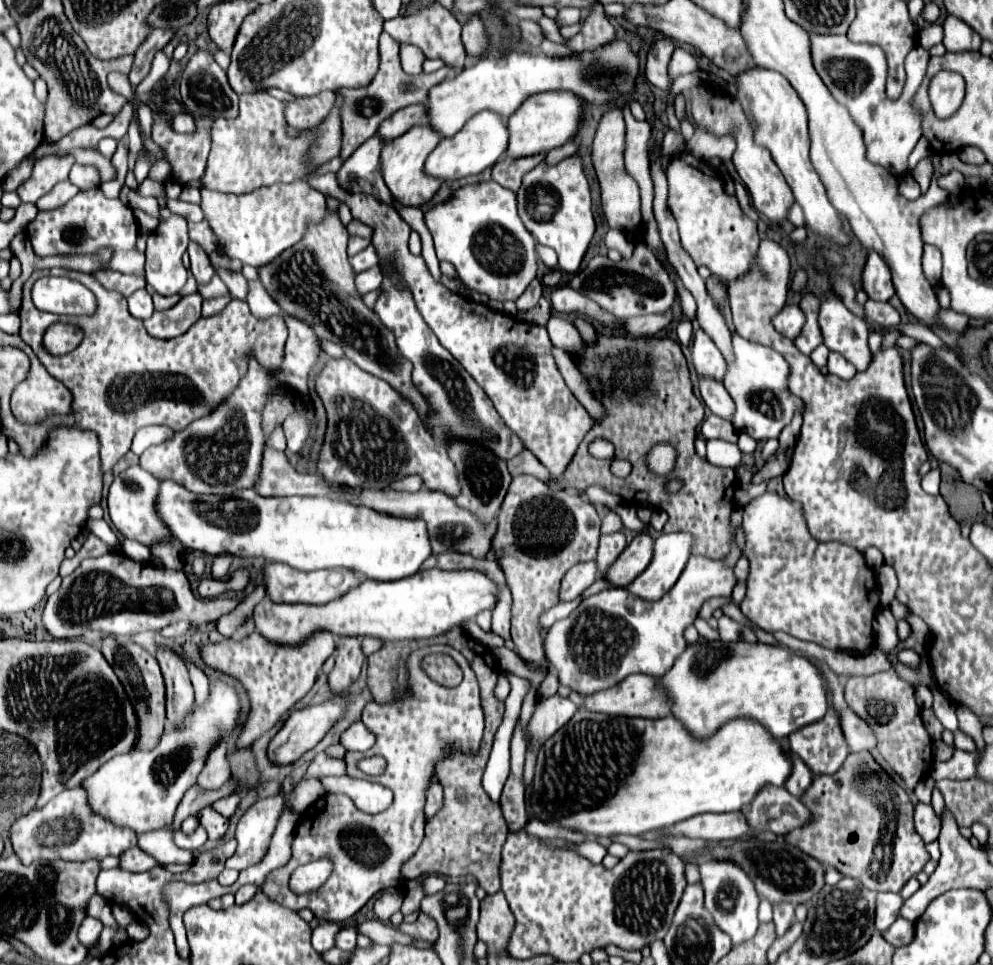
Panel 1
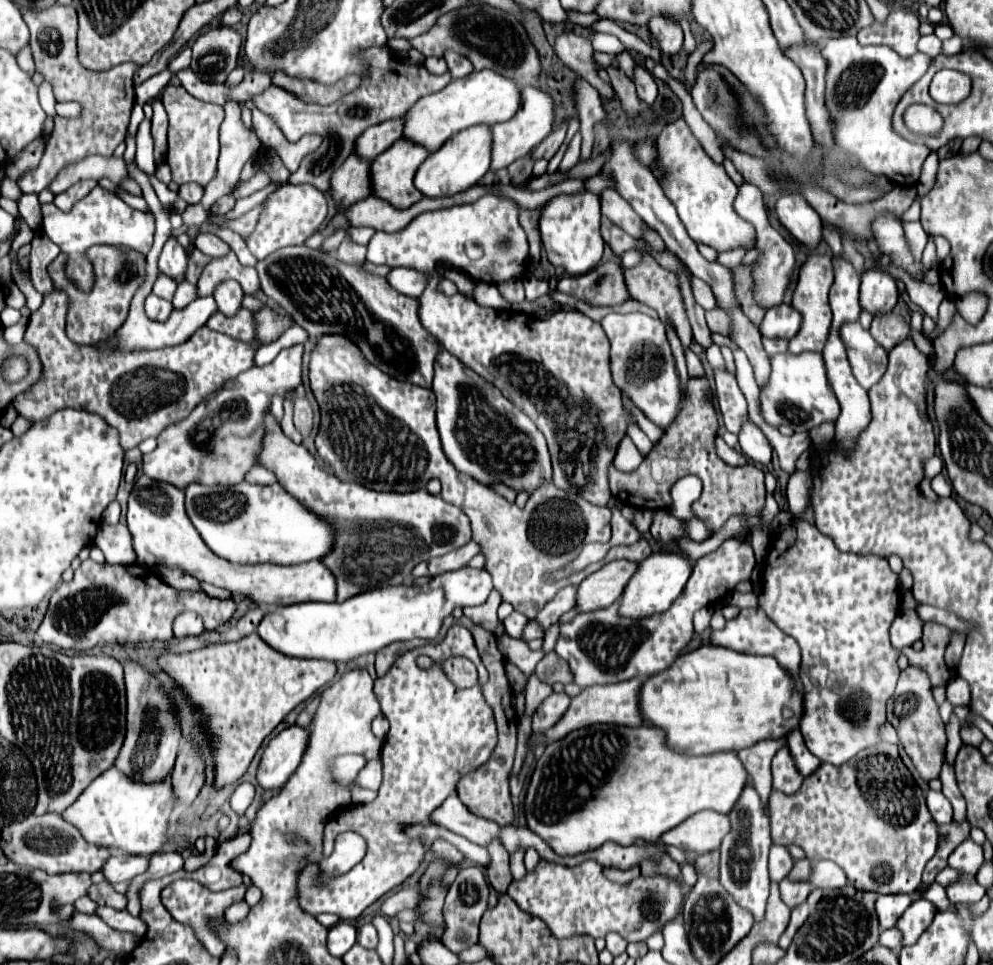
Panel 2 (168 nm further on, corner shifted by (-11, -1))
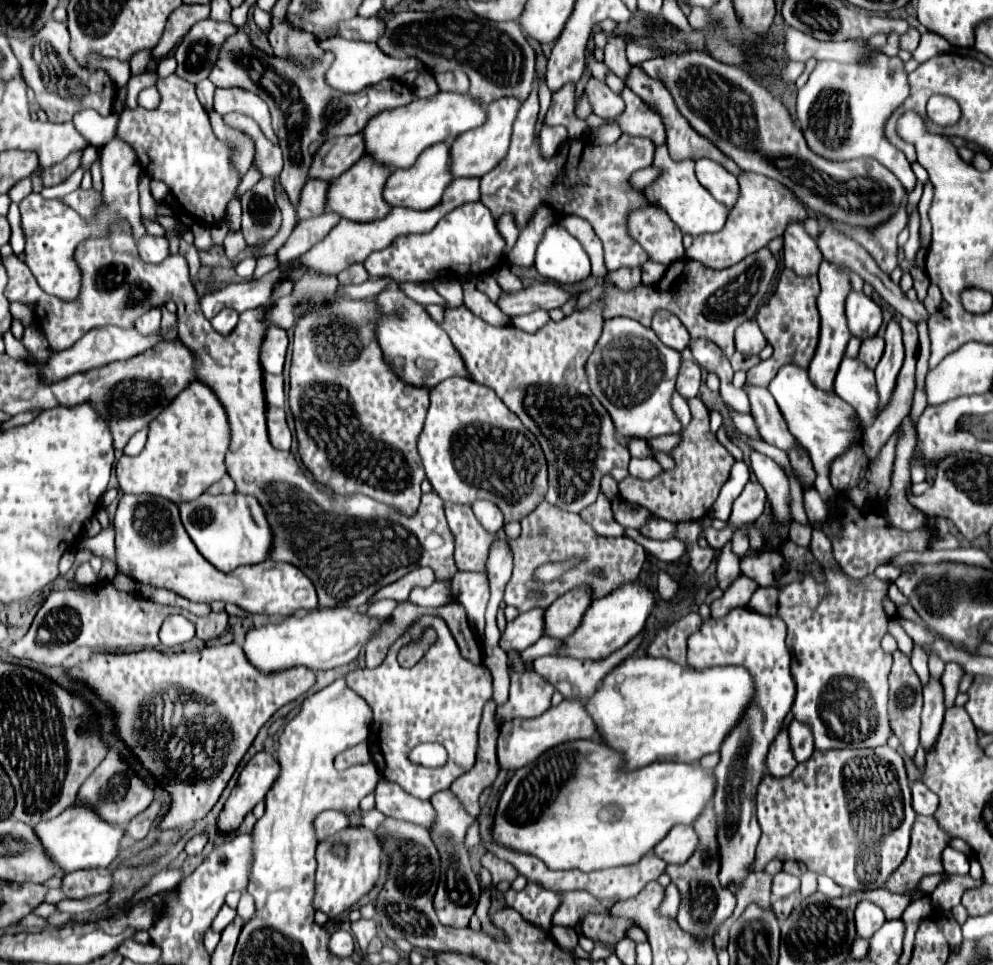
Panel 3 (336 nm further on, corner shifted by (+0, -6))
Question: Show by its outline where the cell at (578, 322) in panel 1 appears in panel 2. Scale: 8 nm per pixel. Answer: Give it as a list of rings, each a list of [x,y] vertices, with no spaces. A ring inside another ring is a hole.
[[[623,398],[624,405],[626,407],[629,407],[633,414],[635,415],[636,421],[638,423],[638,426],[640,429],[649,437],[649,439],[653,442],[653,444],[657,444],[662,437],[664,430],[660,427],[657,427],[654,423],[651,423],[645,415],[637,407],[633,405],[631,401],[629,401],[627,398]]]

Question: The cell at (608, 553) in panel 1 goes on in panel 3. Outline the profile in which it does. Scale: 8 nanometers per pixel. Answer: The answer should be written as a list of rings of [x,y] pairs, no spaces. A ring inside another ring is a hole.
[[[600,492],[598,500],[588,506],[586,510],[582,510],[580,514],[588,524],[592,524],[592,528],[596,530],[596,534],[600,536],[610,536],[610,538],[616,538],[616,536],[622,536],[624,534],[624,528],[614,520],[614,512],[612,512],[612,506],[610,502],[606,500],[606,496]]]

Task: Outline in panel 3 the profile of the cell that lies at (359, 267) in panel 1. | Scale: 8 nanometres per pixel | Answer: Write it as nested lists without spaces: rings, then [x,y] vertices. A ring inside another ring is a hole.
[[[482,202],[464,204],[446,214],[430,232],[410,234],[392,242],[380,252],[372,252],[364,260],[370,278],[390,276],[396,282],[430,282],[440,276],[472,276],[494,272],[504,260],[506,242],[496,230],[492,212]]]

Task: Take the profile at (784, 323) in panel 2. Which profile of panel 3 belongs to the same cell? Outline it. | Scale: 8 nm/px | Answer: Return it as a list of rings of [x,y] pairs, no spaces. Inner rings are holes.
[[[748,320],[740,328],[736,328],[736,350],[750,356],[758,354],[766,344],[768,340],[764,338],[764,332],[760,330],[756,320]]]

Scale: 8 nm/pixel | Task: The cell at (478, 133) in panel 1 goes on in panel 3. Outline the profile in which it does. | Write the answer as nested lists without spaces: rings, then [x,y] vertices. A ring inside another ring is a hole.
[[[440,142],[440,144],[424,150],[424,154],[420,154],[420,158],[416,160],[416,164],[412,168],[394,170],[394,174],[386,182],[384,198],[392,206],[406,206],[412,210],[430,210],[432,206],[440,204],[442,194],[452,180],[454,180],[454,176],[450,174],[450,144]]]

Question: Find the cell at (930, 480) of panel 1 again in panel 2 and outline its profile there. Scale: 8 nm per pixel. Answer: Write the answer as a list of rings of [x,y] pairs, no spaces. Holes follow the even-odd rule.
[[[943,473],[931,479],[931,489],[933,489],[939,497],[951,497],[951,491],[953,491],[951,485],[949,485],[949,481],[945,479]]]

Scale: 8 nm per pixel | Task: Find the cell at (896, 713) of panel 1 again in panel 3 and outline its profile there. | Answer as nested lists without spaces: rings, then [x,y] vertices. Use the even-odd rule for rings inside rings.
[[[900,650],[894,652],[894,666],[890,672],[890,700],[888,718],[892,732],[898,736],[904,754],[914,758],[918,750],[920,712],[922,712],[922,686],[910,666],[910,658]]]

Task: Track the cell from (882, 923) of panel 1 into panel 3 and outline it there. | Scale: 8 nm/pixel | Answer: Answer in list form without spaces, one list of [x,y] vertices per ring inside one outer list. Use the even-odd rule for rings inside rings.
[[[860,900],[856,906],[856,932],[860,938],[872,938],[872,934],[886,922],[886,916],[880,906],[870,900]]]

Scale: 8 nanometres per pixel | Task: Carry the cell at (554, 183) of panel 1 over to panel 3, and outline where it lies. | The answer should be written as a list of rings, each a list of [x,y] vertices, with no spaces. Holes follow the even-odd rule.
[[[552,224],[544,230],[538,244],[536,270],[554,282],[574,284],[590,274],[590,260],[580,242],[564,226]]]

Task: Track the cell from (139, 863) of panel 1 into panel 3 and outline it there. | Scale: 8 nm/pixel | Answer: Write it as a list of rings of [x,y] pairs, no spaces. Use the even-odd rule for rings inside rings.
[[[76,870],[66,874],[62,880],[62,890],[68,898],[86,898],[112,888],[112,874],[100,874],[100,870]]]

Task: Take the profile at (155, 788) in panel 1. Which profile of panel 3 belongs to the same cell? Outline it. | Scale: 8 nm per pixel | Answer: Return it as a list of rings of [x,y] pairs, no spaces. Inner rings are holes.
[[[86,802],[70,806],[64,810],[64,814],[58,814],[48,822],[40,822],[36,826],[36,834],[48,850],[48,856],[66,872],[84,868],[108,868],[118,858],[120,842],[124,838],[124,830],[120,826],[114,826],[100,818],[100,814],[96,814],[92,806],[86,806]]]

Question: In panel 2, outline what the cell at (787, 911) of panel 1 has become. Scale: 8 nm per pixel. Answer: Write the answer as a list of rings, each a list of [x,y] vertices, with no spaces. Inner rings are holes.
[[[787,877],[779,883],[781,899],[789,907],[801,905],[807,899],[807,895],[811,893],[811,889],[813,889],[811,883],[807,883],[807,881],[793,881],[793,879],[787,879]]]

